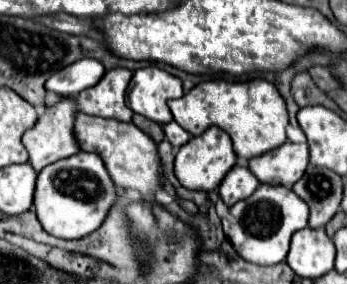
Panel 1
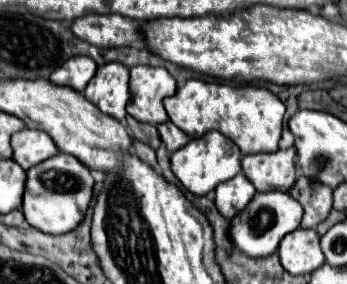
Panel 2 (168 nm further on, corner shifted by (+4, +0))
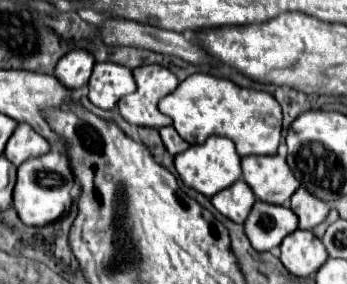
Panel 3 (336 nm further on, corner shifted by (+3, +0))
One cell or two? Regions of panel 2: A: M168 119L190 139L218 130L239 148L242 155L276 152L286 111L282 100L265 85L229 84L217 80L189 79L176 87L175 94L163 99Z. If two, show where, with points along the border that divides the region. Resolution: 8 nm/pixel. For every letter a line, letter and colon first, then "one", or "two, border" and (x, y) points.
A: one

